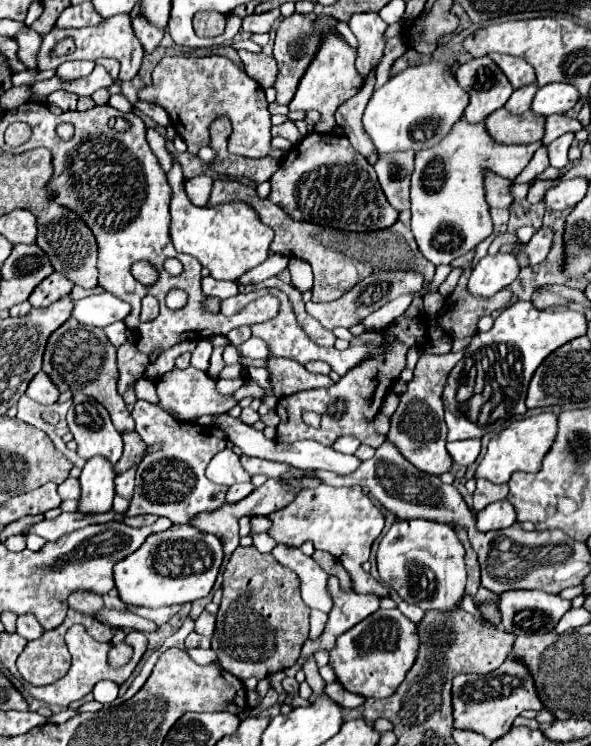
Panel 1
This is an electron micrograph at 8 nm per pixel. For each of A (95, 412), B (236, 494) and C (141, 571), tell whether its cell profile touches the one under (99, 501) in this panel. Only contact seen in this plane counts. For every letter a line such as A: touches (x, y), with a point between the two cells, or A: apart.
A: touches (103, 458)
B: apart
C: apart

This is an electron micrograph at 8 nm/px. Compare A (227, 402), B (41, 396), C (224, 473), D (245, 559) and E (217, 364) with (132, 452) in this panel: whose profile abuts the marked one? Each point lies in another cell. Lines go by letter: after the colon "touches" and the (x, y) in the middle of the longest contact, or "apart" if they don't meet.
A: apart
B: apart
C: apart
D: apart
E: apart

